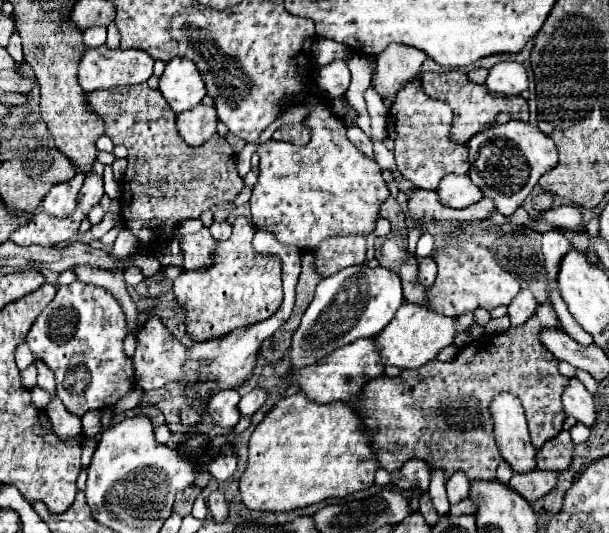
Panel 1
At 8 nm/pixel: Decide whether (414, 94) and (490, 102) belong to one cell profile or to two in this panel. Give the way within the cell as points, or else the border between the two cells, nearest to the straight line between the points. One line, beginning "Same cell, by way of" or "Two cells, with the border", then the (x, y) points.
Two cells, with the border (421, 78), (422, 87), (426, 95), (429, 95), (432, 99), (448, 102), (454, 114), (452, 136), (458, 143), (467, 144)

